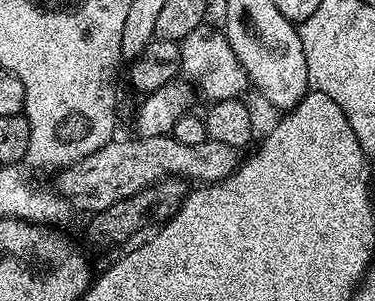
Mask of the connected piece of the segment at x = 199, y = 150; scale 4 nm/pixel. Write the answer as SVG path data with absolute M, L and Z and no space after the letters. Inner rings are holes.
M172 135L158 138L133 139L134 141L118 141L111 139L107 145L100 147L100 151L92 151L84 159L76 164L68 166L57 174L58 185L56 189L61 196L70 202L75 210L83 209L86 215L93 215L112 207L112 203L120 203L120 199L128 199L140 191L157 184L158 181L168 180L170 177L180 177L187 182L205 183L215 185L218 181L228 179L240 167L239 150L226 143L220 143L207 139L204 143L198 143L196 147L188 147L186 143L180 143Z

